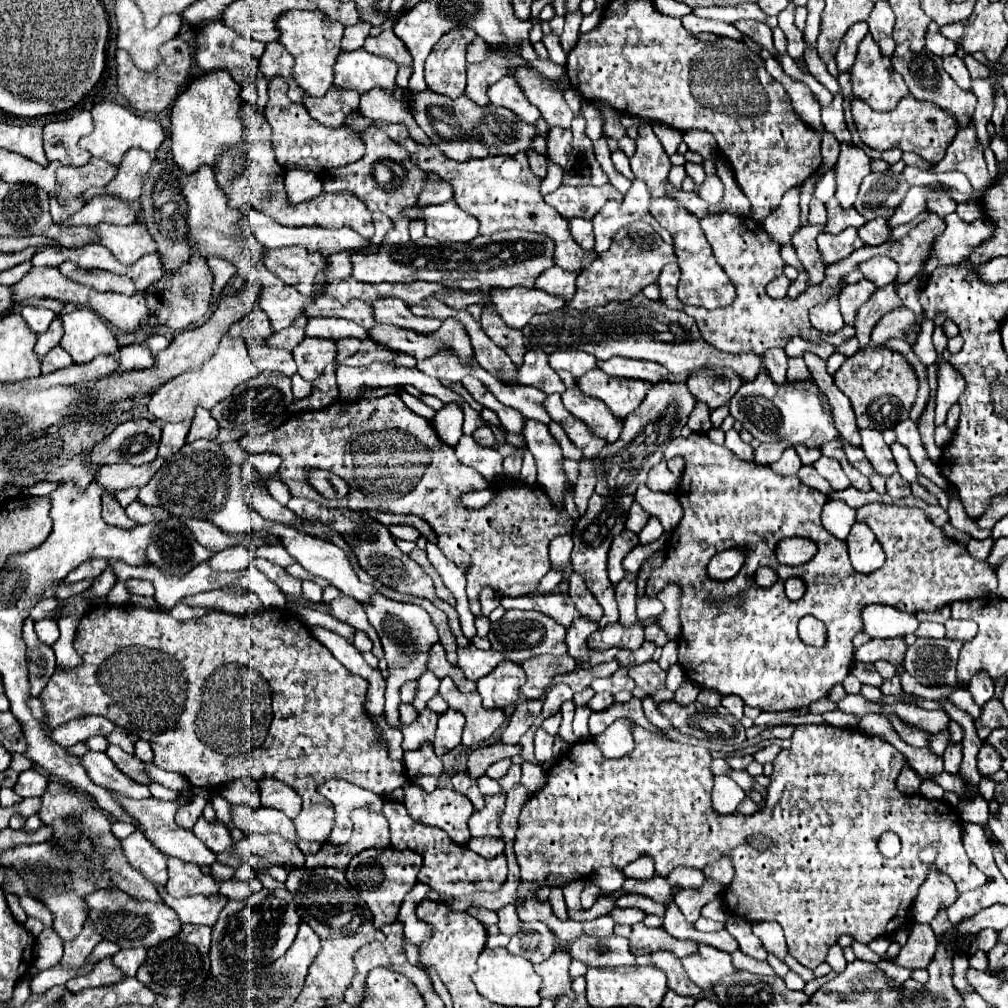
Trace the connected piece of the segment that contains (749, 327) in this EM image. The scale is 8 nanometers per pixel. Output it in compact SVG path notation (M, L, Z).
M723 212L717 216L703 218L701 228L709 244L713 246L715 258L719 260L723 270L729 274L737 290L737 296L731 306L715 310L701 307L684 308L686 313L694 318L703 338L709 344L731 354L755 352L763 356L767 348L785 348L785 344L793 336L799 336L809 342L819 342L825 338L825 334L815 330L809 322L809 308L813 306L813 302L809 302L805 294L795 300L791 298L775 300L765 292L765 286L783 274L785 262L781 258L781 244L775 242L765 232L761 222L755 222L751 218L737 218Z

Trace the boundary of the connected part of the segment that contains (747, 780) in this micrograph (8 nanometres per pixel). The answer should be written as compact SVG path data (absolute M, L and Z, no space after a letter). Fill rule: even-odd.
M731 770L731 778L743 788L743 792L747 792L747 794L751 794L751 790L753 790L753 784L755 784L755 780L743 770L743 772L739 772L739 770Z

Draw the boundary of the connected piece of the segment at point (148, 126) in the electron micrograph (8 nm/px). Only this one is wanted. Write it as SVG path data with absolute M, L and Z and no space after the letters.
M101 102L101 104L97 104L91 110L91 114L93 114L95 130L81 140L81 148L87 150L87 152L91 152L91 156L95 156L95 158L107 160L113 166L119 166L123 162L125 152L131 150L131 148L141 148L145 152L155 154L155 150L167 138L165 130L161 128L159 122L149 120L145 116L137 116L131 110L127 110L127 108L123 108L123 106L115 104L115 102Z

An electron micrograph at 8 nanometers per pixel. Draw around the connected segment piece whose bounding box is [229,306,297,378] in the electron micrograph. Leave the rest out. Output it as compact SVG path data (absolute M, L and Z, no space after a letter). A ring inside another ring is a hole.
M257 306L253 312L237 320L229 328L231 336L243 336L247 344L251 361L258 371L271 370L291 378L297 372L297 366L291 356L292 352L283 349L270 348L267 338L271 336L271 326L267 314Z

